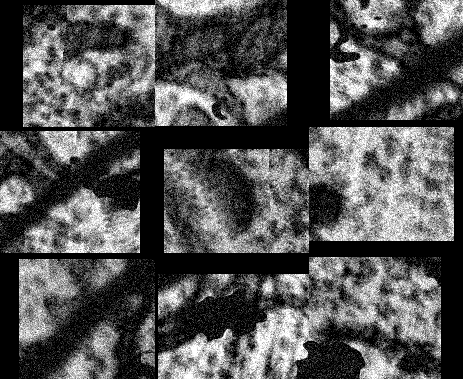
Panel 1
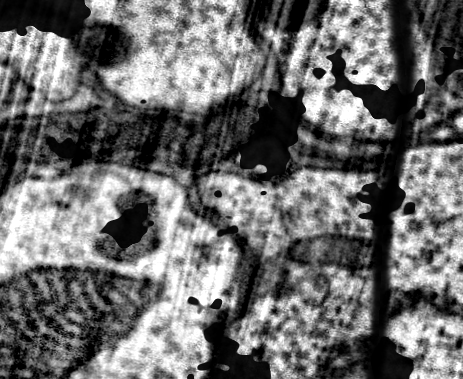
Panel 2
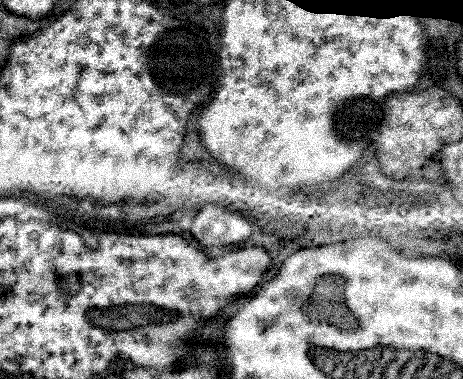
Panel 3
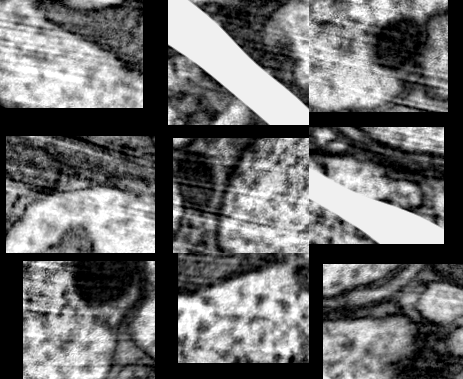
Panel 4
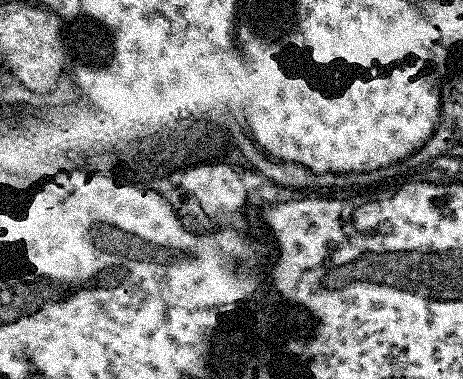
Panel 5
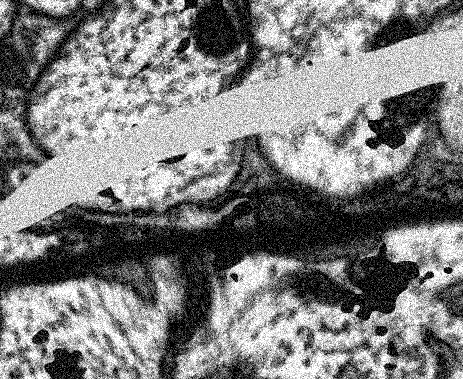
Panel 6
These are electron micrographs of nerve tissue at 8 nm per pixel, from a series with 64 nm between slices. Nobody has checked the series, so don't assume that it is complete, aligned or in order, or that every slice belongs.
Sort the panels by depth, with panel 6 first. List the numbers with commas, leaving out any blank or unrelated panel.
6, 5, 4, 3, 2, 1

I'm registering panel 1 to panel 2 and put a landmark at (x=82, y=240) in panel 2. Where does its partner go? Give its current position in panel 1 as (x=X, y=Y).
(x=43, y=308)

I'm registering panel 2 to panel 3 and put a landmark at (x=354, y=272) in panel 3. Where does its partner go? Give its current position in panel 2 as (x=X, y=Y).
(x=120, y=196)

